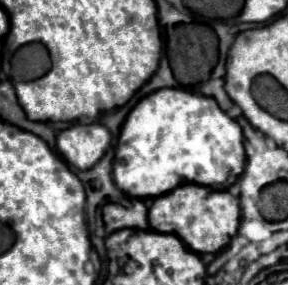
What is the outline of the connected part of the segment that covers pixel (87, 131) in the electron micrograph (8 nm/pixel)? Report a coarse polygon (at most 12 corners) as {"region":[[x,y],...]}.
{"region":[[97,122],[57,136],[57,150],[79,170],[93,168],[111,142]]}

